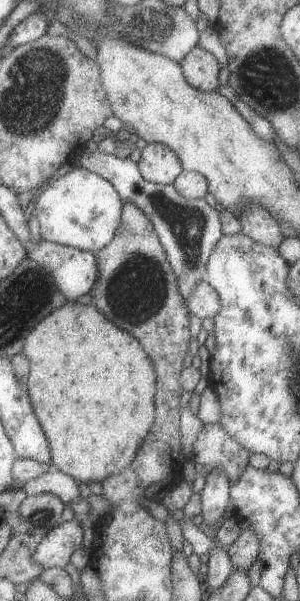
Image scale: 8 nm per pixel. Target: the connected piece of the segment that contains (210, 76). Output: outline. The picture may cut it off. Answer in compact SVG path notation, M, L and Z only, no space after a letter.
M194 46L179 63L183 77L190 87L200 92L217 90L220 67L208 51Z

